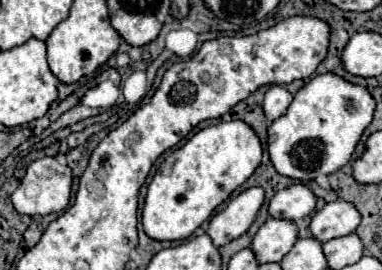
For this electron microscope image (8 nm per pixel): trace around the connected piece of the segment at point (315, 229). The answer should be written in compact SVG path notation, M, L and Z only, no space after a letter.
M337 199L315 213L311 221L311 233L325 243L329 239L353 233L359 223L361 213L357 211L357 207L345 199Z

